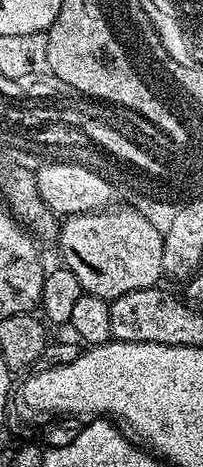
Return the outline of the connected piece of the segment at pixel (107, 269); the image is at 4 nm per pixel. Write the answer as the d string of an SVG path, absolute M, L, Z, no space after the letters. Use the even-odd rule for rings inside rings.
M119 205L85 215L67 216L58 227L58 244L63 266L78 277L82 289L106 300L134 293L134 289L157 286L164 275L163 237L134 207Z

